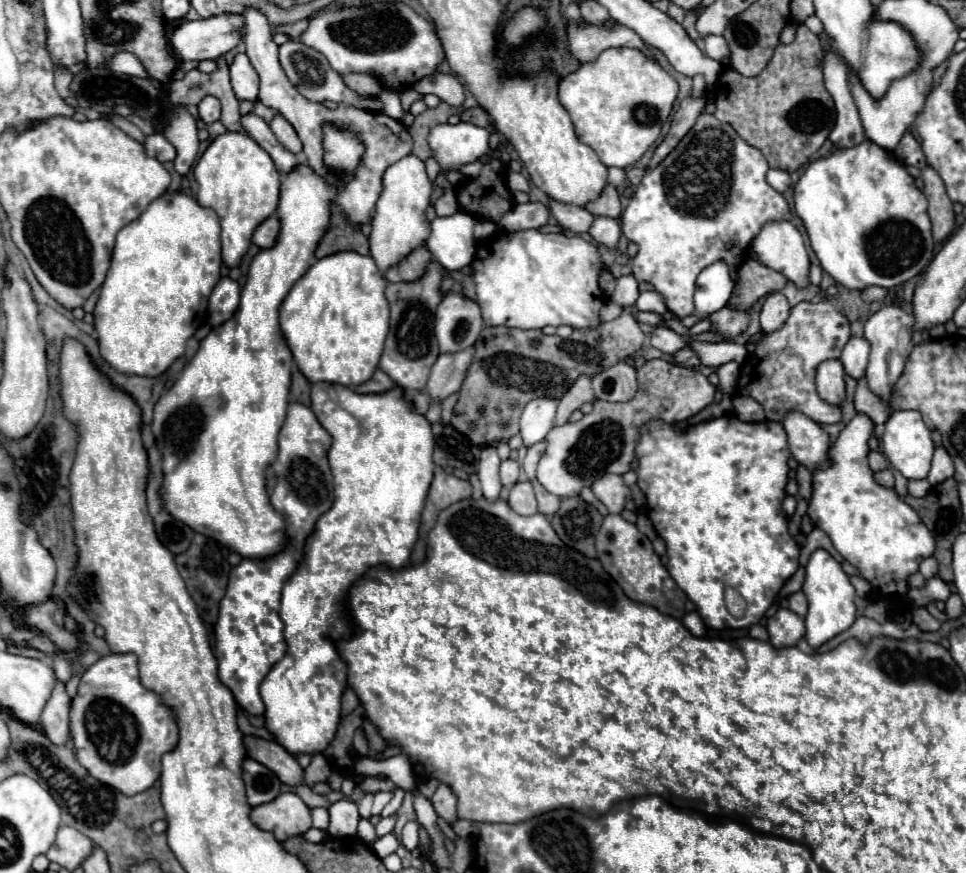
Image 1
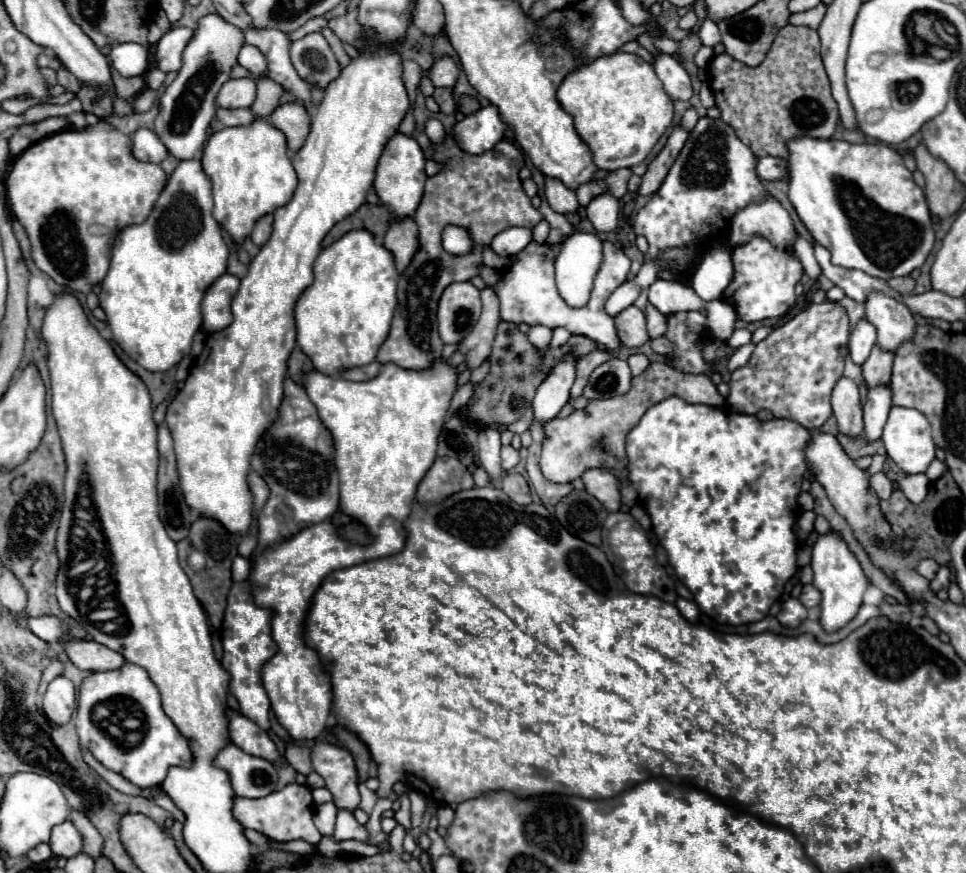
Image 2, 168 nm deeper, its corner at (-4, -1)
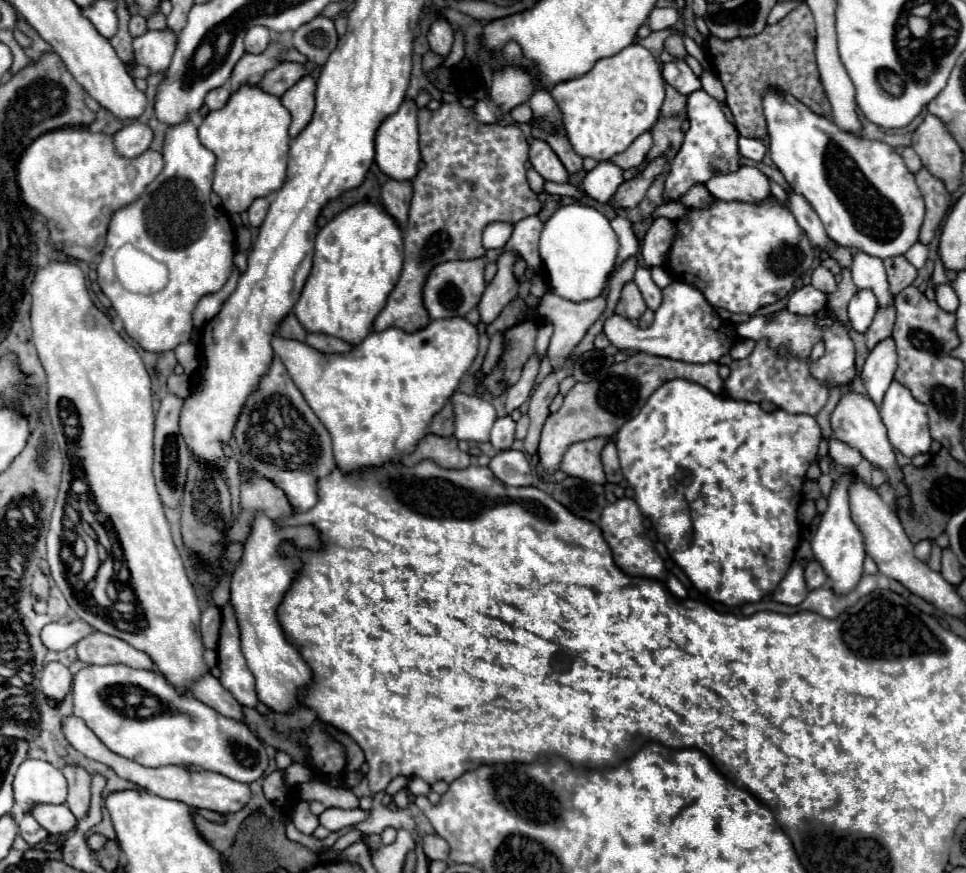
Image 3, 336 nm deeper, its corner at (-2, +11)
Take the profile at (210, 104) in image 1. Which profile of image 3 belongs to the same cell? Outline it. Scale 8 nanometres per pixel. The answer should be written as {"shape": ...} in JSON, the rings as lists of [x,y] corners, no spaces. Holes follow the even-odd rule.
{"shape":[[[272,42],[268,46],[268,50],[262,54],[244,54],[238,60],[238,64],[230,76],[232,92],[238,92],[242,86],[256,86],[260,82],[260,78],[264,76],[264,72],[268,72],[270,68],[274,68],[278,64],[276,56],[282,50],[284,48],[278,42]]]}

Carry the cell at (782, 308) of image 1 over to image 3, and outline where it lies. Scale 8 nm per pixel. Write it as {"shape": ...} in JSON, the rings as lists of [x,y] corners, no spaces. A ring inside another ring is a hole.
{"shape":[[[768,198],[762,204],[744,202],[720,202],[716,200],[710,208],[690,210],[690,214],[676,222],[678,232],[670,248],[668,266],[664,266],[674,278],[696,286],[712,306],[734,314],[754,314],[758,308],[774,304],[786,298],[794,282],[812,266],[814,248],[808,236],[796,224],[792,212],[778,204],[778,200]]]}

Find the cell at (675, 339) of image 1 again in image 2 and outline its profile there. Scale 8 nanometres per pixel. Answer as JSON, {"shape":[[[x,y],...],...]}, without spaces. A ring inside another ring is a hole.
{"shape":[[[650,302],[646,306],[646,322],[648,322],[648,334],[652,338],[664,336],[664,332],[666,332],[666,316],[658,308],[654,308]]]}

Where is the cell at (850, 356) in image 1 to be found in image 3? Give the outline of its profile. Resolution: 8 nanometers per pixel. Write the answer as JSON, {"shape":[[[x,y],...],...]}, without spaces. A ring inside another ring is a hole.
{"shape":[[[860,290],[848,304],[848,316],[850,316],[850,324],[858,334],[866,334],[866,330],[870,328],[874,316],[876,316],[878,304],[876,298],[870,290]]]}

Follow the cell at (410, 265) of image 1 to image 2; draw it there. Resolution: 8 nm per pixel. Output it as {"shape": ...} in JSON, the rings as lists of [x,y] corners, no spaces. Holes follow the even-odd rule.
{"shape":[[[412,218],[392,220],[390,228],[384,236],[384,246],[394,254],[398,272],[402,272],[410,264],[414,252],[418,250],[418,226],[416,226],[416,222]]]}

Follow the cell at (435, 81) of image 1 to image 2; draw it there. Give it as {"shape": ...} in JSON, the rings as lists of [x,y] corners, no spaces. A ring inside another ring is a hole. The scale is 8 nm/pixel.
{"shape":[[[440,56],[428,70],[434,86],[454,86],[458,80],[458,66],[450,56]]]}

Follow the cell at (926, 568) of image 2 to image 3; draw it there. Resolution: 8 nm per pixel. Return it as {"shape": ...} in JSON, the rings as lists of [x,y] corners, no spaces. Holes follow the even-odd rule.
{"shape":[[[922,540],[922,542],[918,542],[918,544],[914,546],[914,554],[916,554],[916,558],[922,560],[922,562],[928,562],[928,560],[930,560],[930,550],[932,550],[930,540]]]}

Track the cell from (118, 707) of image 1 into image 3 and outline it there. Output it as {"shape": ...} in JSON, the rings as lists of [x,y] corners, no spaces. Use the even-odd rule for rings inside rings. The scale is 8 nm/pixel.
{"shape":[[[124,664],[110,666],[86,666],[82,668],[72,682],[74,696],[74,716],[80,716],[88,728],[98,736],[98,740],[128,760],[136,760],[148,768],[158,766],[198,766],[202,770],[210,770],[222,776],[228,776],[236,782],[252,784],[264,776],[268,768],[268,754],[258,736],[250,732],[250,728],[242,722],[230,720],[194,696],[184,696],[176,692],[164,676],[158,672],[136,670]]]}

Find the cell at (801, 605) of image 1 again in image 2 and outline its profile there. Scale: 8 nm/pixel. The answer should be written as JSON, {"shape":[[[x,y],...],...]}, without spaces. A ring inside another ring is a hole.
{"shape":[[[806,584],[806,586],[802,588],[800,600],[802,600],[802,604],[804,604],[806,608],[814,608],[814,606],[818,606],[818,604],[820,604],[822,594],[818,592],[818,588],[816,588],[814,584]]]}

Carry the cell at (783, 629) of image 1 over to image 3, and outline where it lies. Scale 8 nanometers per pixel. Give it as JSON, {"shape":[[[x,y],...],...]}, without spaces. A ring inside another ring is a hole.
{"shape":[[[794,562],[788,570],[788,574],[784,576],[784,580],[778,584],[778,588],[774,590],[772,598],[780,604],[788,604],[788,606],[798,606],[808,594],[806,582],[804,582],[804,570],[798,562]]]}

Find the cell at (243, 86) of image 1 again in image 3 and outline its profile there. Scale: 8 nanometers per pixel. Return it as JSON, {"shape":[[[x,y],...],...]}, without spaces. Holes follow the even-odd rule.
{"shape":[[[254,26],[246,32],[246,52],[250,54],[262,54],[270,42],[272,42],[270,30],[264,26]]]}

